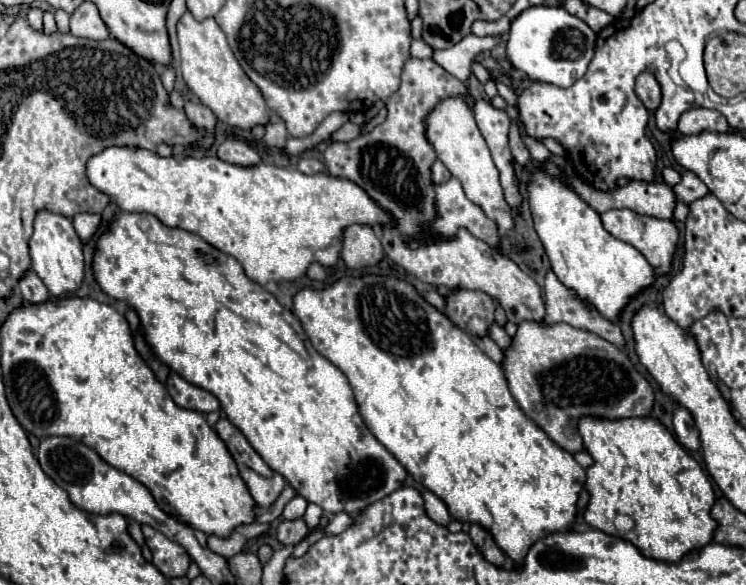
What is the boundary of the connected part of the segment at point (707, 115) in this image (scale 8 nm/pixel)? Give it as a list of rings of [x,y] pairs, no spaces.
[[[692,107],[680,115],[678,131],[686,133],[686,135],[694,135],[694,133],[702,133],[702,131],[726,133],[726,131],[730,131],[730,125],[720,111],[704,109],[704,107]]]

